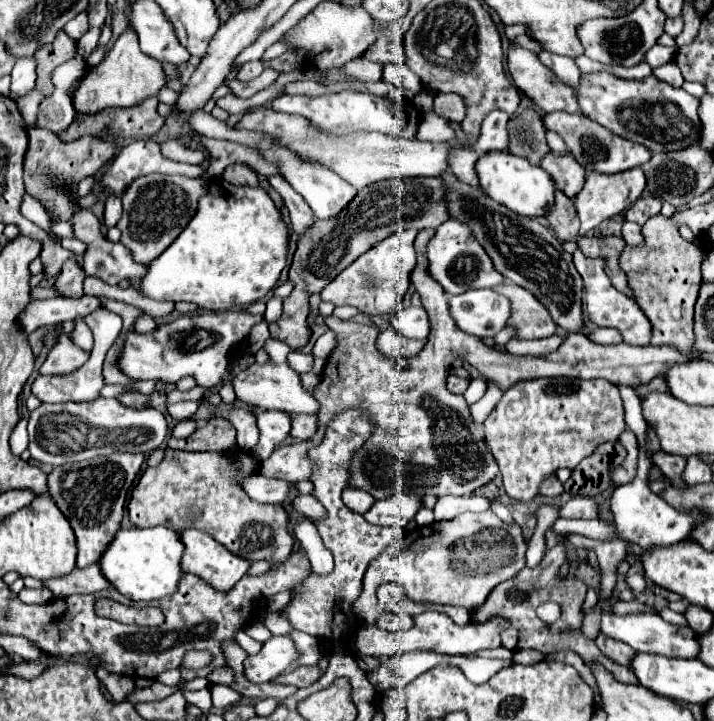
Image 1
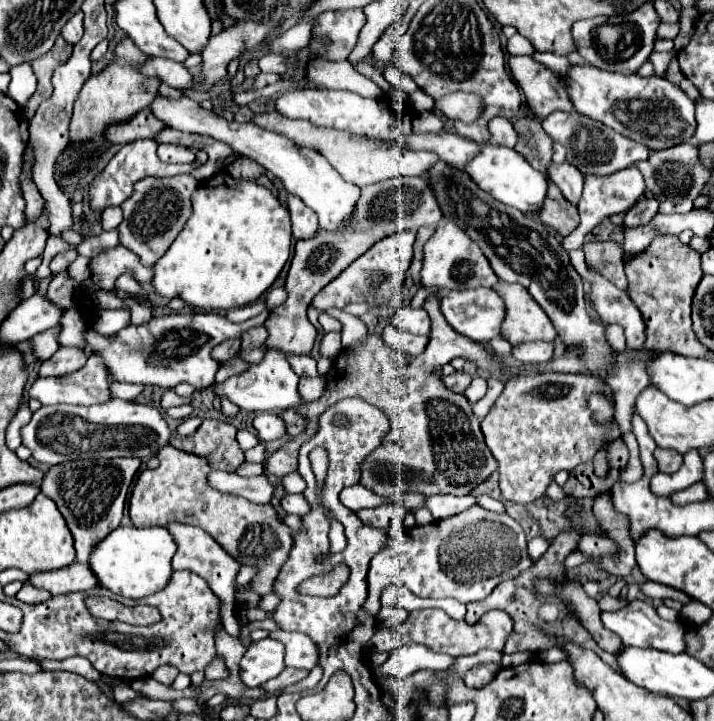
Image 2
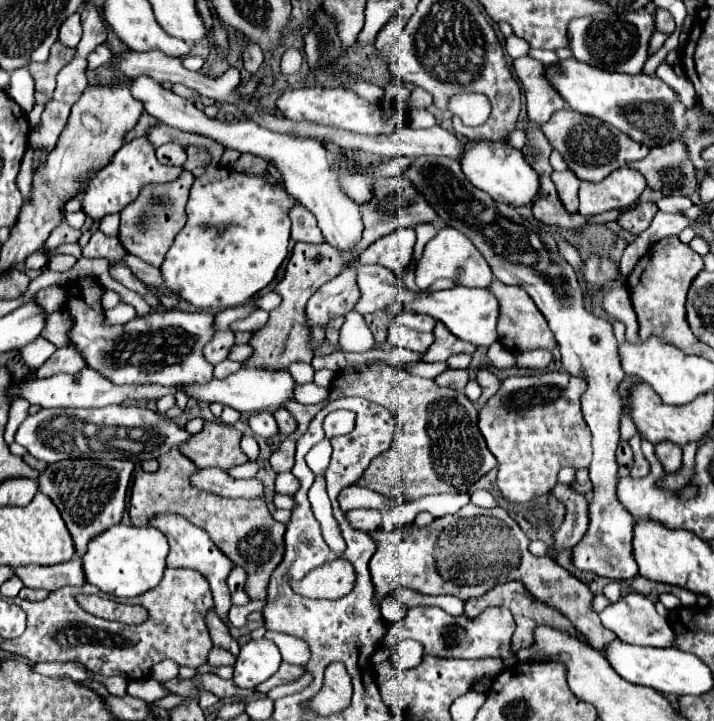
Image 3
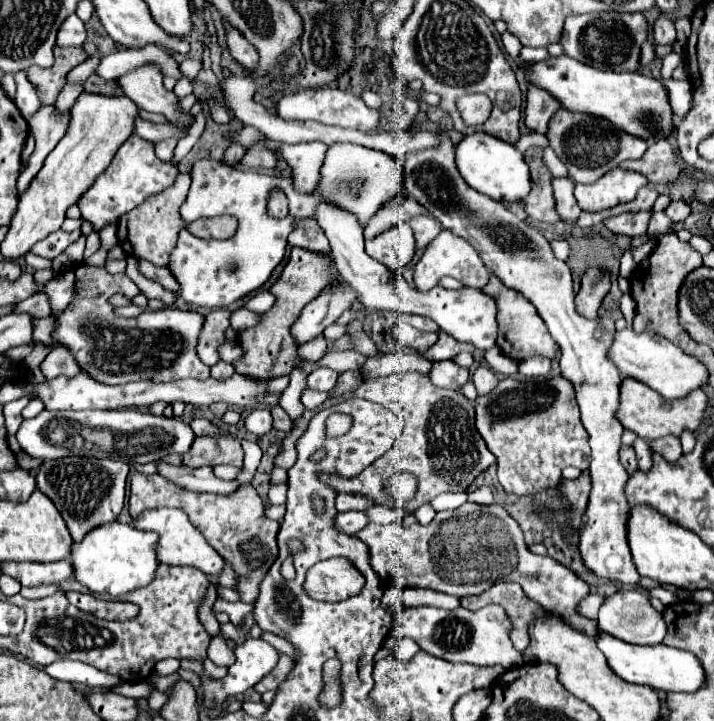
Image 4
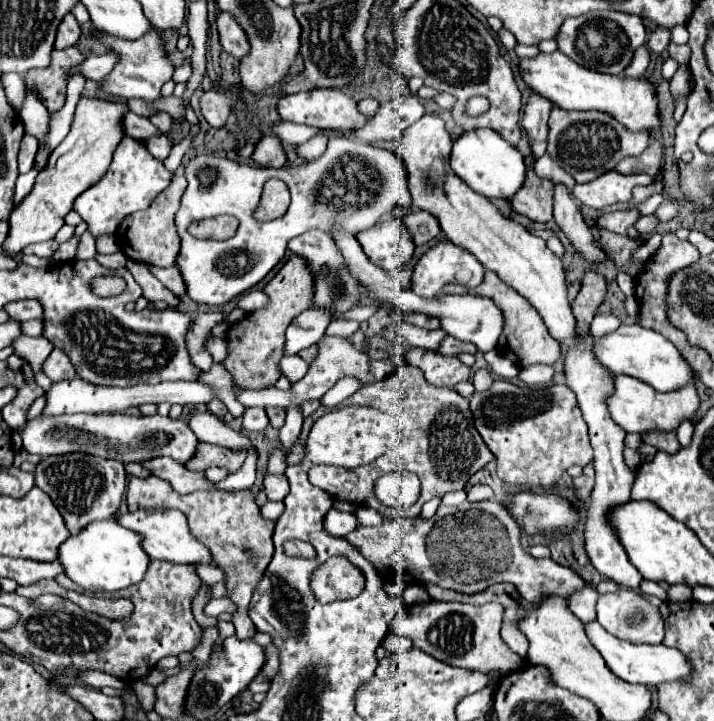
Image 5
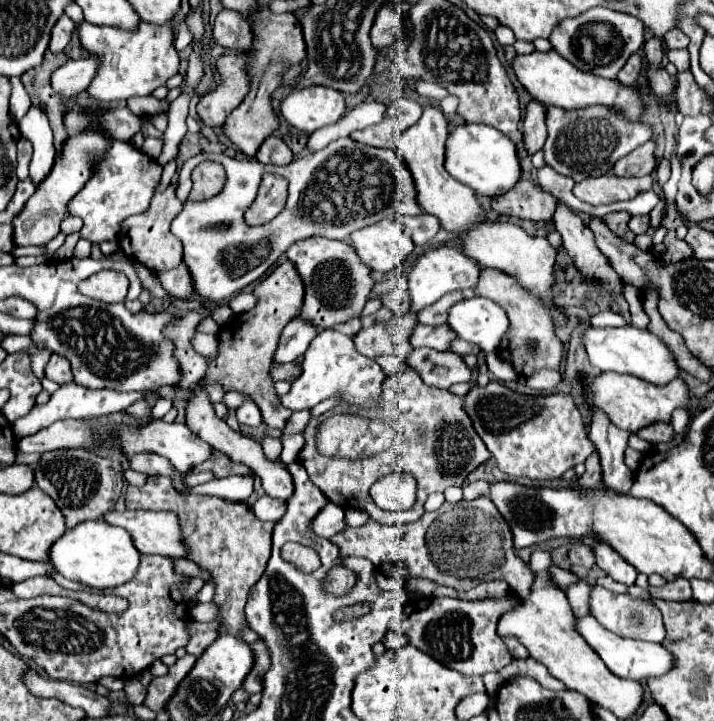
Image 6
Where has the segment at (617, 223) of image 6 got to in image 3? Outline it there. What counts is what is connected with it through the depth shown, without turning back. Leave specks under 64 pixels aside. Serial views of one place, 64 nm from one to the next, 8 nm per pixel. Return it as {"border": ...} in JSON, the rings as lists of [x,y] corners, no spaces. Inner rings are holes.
{"border":[[[640,202],[634,208],[624,210],[618,216],[616,222],[618,222],[620,228],[628,230],[630,234],[640,234],[640,232],[644,232],[650,226],[650,222],[652,222],[656,212],[658,212],[658,208],[656,208],[654,202]]]}

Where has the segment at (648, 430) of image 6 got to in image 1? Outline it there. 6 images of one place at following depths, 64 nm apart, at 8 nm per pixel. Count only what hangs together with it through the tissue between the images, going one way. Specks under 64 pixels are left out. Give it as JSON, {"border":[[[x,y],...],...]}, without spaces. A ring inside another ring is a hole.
{"border":[[[658,450],[658,452],[652,454],[652,460],[654,460],[654,464],[662,470],[662,474],[664,474],[666,478],[670,478],[676,486],[682,486],[680,474],[682,474],[682,470],[684,470],[684,466],[686,466],[686,458],[682,458],[682,456],[670,456],[670,454]]]}

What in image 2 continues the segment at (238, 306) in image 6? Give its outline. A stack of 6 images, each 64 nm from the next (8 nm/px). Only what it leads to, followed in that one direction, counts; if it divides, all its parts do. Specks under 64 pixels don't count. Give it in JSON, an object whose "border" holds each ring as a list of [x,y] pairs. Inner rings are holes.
{"border":[[[274,288],[274,290],[270,290],[270,292],[264,296],[264,302],[266,302],[266,308],[268,308],[268,310],[278,308],[284,300],[286,300],[286,290],[284,290],[284,288]]]}

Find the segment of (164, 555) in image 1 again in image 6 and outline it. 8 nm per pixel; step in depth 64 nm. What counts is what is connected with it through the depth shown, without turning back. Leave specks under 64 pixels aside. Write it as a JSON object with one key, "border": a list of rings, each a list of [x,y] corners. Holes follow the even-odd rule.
{"border":[[[90,520],[76,524],[58,538],[48,552],[48,562],[54,564],[54,572],[82,586],[112,588],[128,582],[138,568],[138,550],[132,544],[130,534],[124,528],[110,526],[104,520]]]}

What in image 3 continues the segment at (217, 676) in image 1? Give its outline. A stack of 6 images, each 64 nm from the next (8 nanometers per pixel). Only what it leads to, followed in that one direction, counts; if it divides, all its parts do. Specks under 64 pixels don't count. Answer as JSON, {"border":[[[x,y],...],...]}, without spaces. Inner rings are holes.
{"border":[[[212,648],[210,650],[208,664],[212,664],[212,666],[234,666],[234,662],[236,662],[236,656],[226,652],[224,648]]]}

